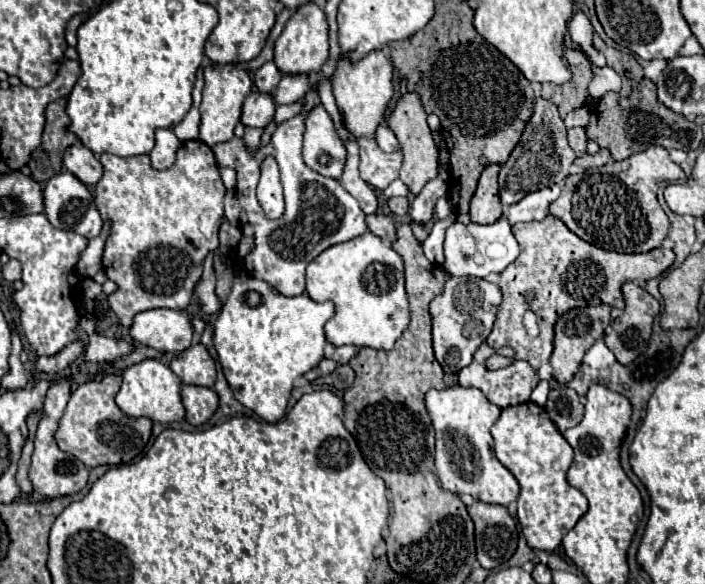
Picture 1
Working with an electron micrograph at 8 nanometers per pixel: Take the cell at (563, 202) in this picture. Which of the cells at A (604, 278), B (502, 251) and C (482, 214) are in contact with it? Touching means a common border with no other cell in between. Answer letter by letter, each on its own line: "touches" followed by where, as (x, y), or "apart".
A: touches (598, 245)
B: apart
C: apart

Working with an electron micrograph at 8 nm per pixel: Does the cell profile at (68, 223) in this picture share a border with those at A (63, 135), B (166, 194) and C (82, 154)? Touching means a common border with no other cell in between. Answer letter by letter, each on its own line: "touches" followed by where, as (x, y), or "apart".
A: touches (52, 177)
B: touches (96, 207)
C: touches (77, 179)

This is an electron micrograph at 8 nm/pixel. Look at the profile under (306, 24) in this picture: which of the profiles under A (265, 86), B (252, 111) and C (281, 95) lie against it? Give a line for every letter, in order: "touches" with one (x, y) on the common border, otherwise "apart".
A: touches (277, 67)
B: apart
C: touches (298, 73)

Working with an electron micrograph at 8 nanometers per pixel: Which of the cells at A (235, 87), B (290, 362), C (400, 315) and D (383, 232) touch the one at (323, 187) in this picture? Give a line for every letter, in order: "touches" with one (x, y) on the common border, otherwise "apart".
A: touches (223, 142)
B: touches (272, 285)
C: touches (325, 249)
D: touches (366, 223)

